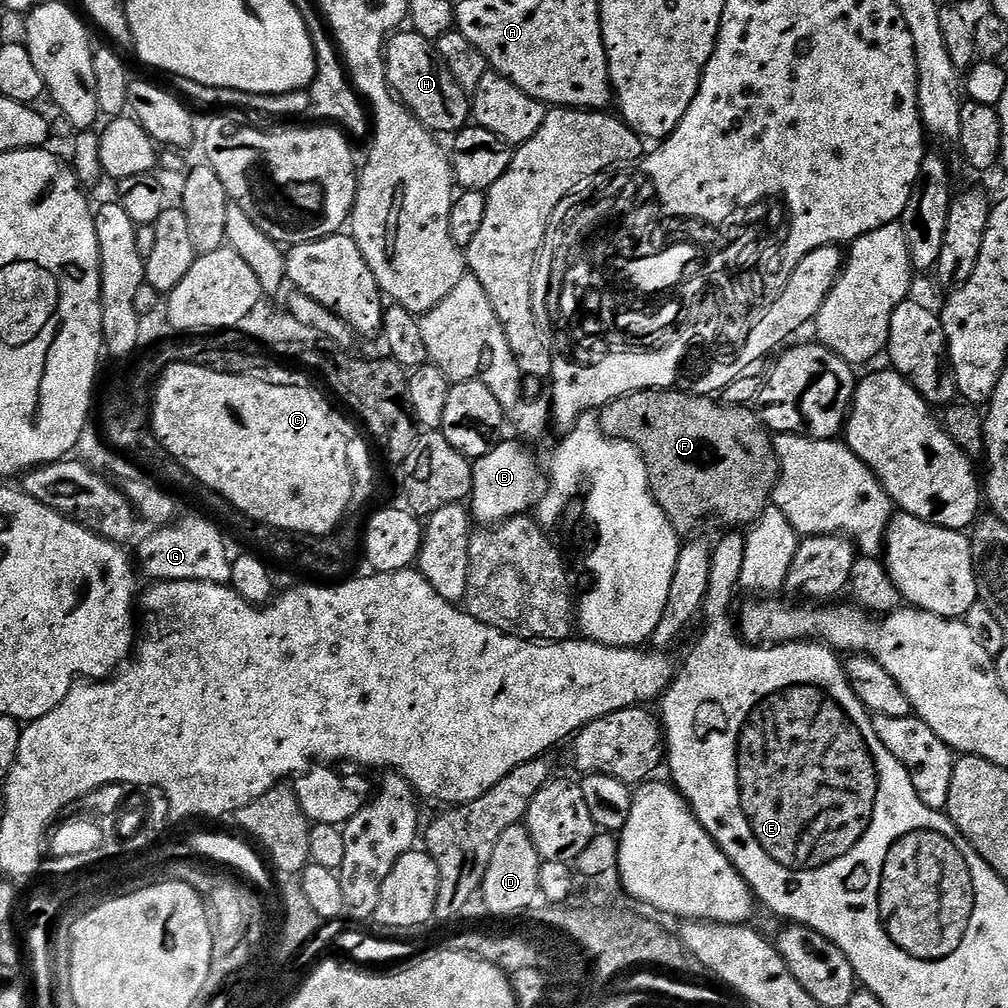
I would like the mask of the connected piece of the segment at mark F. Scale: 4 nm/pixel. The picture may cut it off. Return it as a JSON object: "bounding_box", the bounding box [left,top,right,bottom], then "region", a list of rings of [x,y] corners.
{"bounding_box":[598,390,780,538],"region":[[[649,390],[647,392],[631,392],[617,400],[611,400],[605,408],[599,409],[598,419],[600,429],[606,433],[609,440],[621,440],[630,442],[642,454],[642,458],[648,467],[648,485],[652,491],[653,498],[658,502],[660,509],[666,514],[666,518],[674,526],[676,535],[681,538],[688,538],[703,520],[708,520],[712,515],[716,515],[724,524],[728,526],[740,526],[736,524],[746,524],[752,526],[760,516],[770,507],[774,500],[776,490],[776,477],[780,474],[780,464],[776,461],[776,445],[759,415],[751,407],[726,404],[711,396],[694,396],[691,391],[676,392],[677,390]]]}

